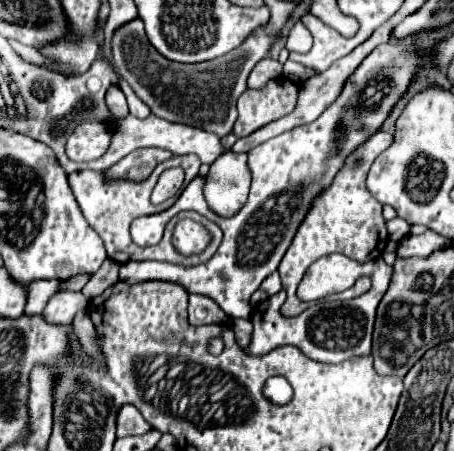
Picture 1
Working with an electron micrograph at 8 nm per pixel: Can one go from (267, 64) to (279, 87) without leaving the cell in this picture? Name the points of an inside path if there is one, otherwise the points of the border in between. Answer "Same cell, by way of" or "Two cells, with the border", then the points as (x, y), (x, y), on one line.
Two cells, with the border (248, 88), (260, 89), (265, 87), (265, 85), (269, 83), (270, 80), (273, 80), (277, 77), (283, 77)

